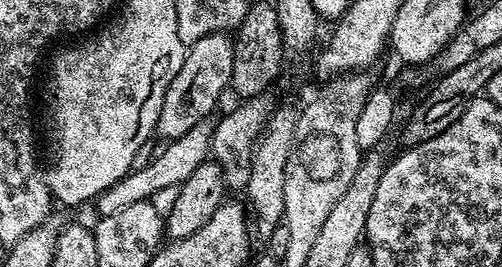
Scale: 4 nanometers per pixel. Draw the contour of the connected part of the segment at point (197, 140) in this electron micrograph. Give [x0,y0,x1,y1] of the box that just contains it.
[94,119,213,217]

